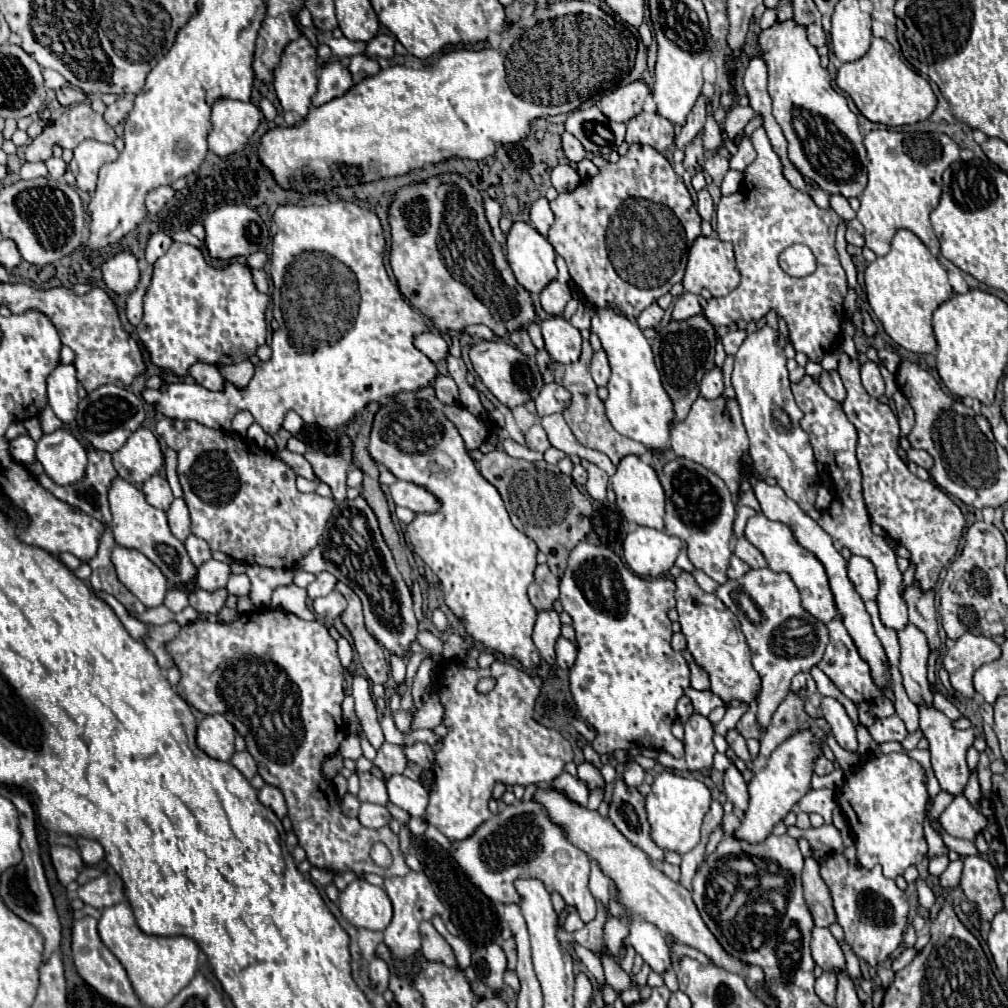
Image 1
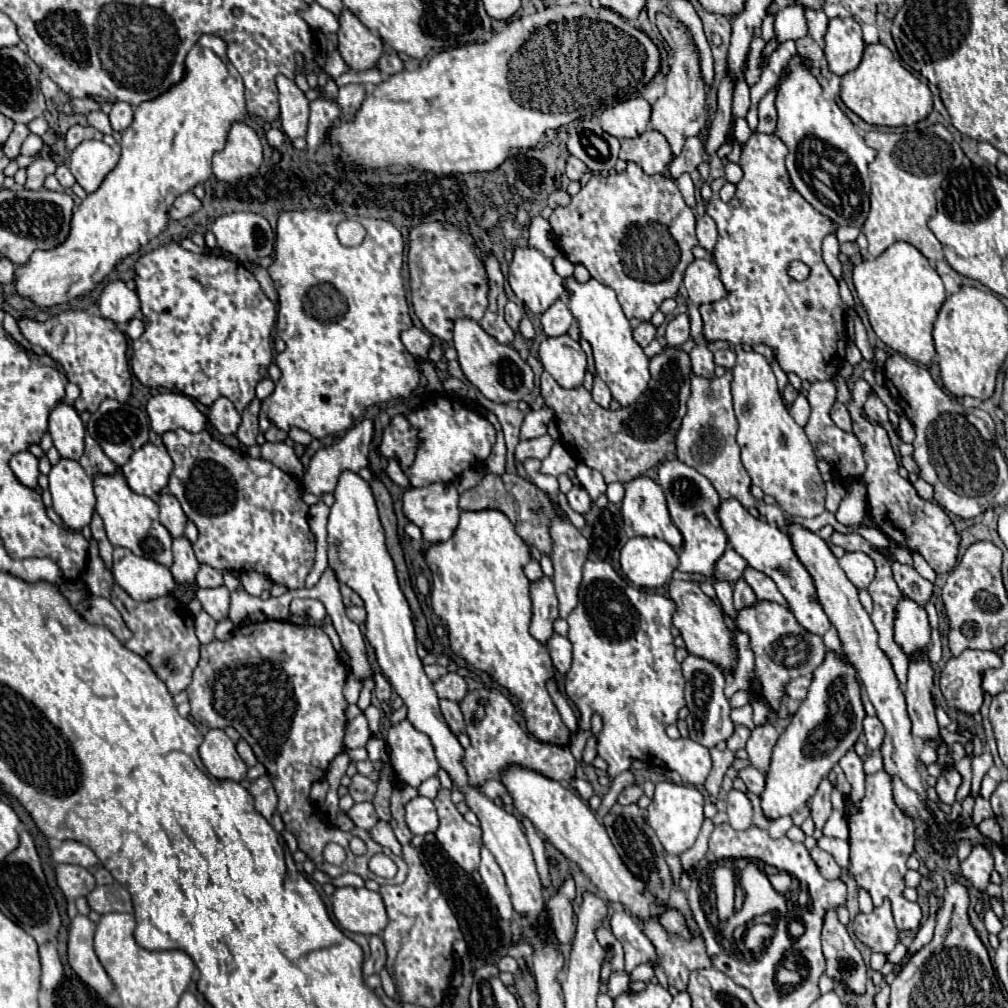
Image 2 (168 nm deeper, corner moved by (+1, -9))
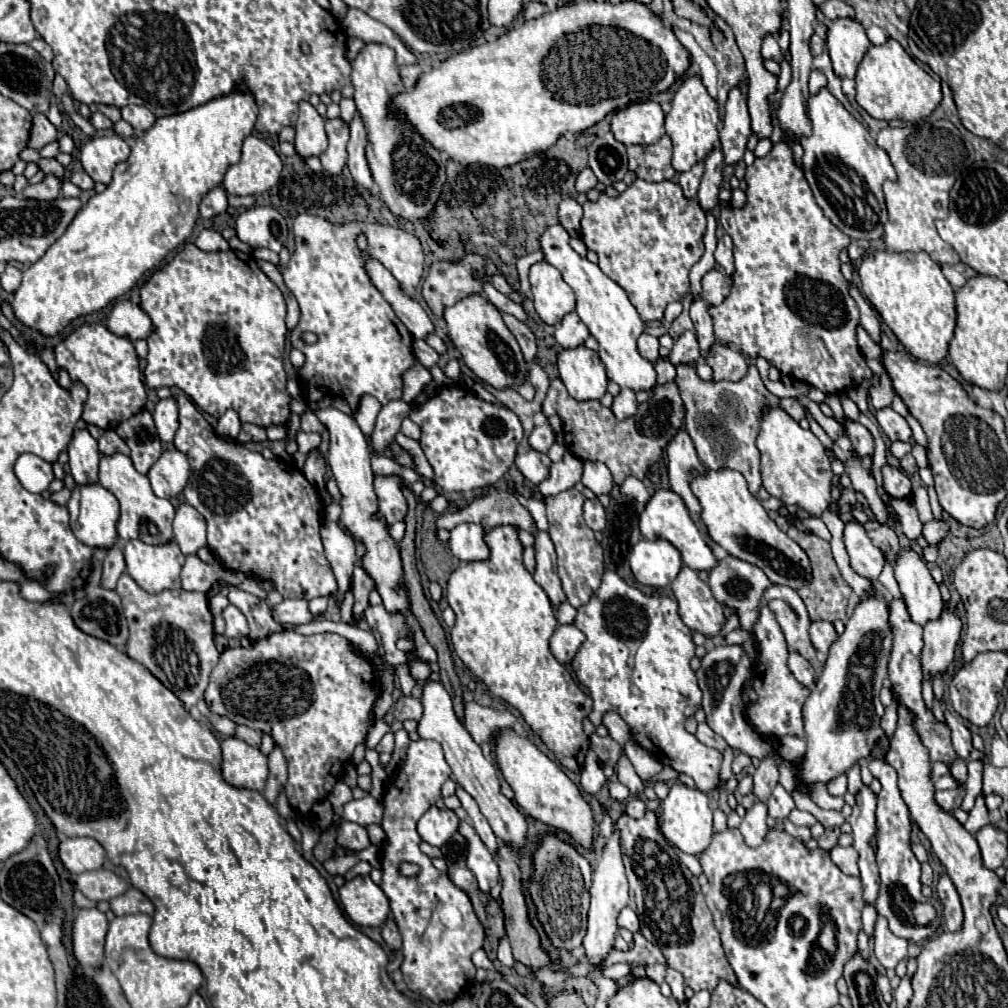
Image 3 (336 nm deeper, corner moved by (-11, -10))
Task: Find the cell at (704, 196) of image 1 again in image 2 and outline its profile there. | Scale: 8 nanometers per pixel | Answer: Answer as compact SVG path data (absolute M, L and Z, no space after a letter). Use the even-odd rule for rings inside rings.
M709 215L697 217L697 241L709 253L713 251L713 243L717 241L717 227Z

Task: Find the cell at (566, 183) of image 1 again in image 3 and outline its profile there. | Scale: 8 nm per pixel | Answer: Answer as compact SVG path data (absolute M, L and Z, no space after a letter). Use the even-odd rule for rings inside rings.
M565 198L559 204L559 224L569 232L569 236L581 234L581 218L583 218L583 208L577 200Z

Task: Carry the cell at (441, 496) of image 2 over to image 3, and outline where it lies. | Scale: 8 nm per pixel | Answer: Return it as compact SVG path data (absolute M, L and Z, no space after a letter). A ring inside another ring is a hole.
M459 524L451 530L451 552L463 562L483 562L489 558L485 528L479 524Z

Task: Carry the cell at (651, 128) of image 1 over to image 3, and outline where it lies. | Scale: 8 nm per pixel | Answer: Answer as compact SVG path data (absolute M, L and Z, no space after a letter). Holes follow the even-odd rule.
M663 136L659 142L649 146L627 146L629 170L637 178L647 182L663 182L675 176L671 166L671 138Z

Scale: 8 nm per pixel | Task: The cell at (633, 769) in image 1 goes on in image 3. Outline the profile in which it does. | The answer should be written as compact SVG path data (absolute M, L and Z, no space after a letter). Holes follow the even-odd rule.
M629 798L625 804L625 814L631 818L641 818L645 816L645 800L641 798Z

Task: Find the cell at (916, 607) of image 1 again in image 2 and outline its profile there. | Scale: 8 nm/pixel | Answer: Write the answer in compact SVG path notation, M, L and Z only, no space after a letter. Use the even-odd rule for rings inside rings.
M893 563L891 565L893 569L893 577L903 593L905 599L909 601L915 601L917 605L925 607L927 601L931 599L933 595L933 585L929 581L925 581L913 567L909 565L901 565L901 563Z

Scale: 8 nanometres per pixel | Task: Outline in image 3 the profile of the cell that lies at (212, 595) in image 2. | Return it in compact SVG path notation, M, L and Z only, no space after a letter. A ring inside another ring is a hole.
M229 604L223 610L223 618L227 622L227 630L225 630L227 638L237 638L237 640L247 638L249 626L247 626L247 620L245 620L245 616L243 616L243 612L239 608L235 608L235 606Z

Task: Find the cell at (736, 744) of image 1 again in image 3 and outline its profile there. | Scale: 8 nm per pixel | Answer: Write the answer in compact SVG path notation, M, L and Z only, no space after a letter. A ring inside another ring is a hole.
M777 784L777 788L773 790L767 806L769 806L769 816L771 818L785 820L789 816L789 812L795 808L795 802L793 802L791 794L785 792L785 788L781 784Z

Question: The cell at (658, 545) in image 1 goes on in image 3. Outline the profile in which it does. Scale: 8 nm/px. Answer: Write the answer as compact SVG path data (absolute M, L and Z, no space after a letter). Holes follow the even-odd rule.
M643 538L633 546L629 564L631 564L633 576L641 584L663 588L677 578L683 566L683 560L677 548L673 548L673 544L669 544L667 540Z

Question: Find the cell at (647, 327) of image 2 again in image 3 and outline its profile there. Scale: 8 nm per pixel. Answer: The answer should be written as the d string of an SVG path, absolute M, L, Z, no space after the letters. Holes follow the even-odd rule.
M641 334L637 340L637 350L645 360L655 362L659 358L659 340L649 334Z

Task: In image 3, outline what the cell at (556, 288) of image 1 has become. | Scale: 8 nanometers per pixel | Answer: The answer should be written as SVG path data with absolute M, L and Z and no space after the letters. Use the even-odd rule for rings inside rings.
M575 312L567 314L557 326L555 326L555 340L561 344L561 348L577 348L589 338L589 330L579 320Z

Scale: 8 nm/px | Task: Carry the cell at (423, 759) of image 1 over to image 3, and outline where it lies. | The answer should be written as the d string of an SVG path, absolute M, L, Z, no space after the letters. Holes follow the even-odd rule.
M417 740L409 744L405 762L397 770L395 778L387 782L383 794L383 822L381 828L387 834L383 848L383 880L381 890L389 898L391 912L401 928L403 936L403 964L401 972L409 990L425 996L435 1004L453 1002L467 982L475 976L475 966L471 956L475 950L483 948L485 928L477 914L473 912L469 896L457 888L447 874L439 872L431 858L419 850L419 834L415 830L417 820L441 798L441 786L451 778L451 768L445 762L443 748L435 740ZM413 862L421 872L413 878L401 874L401 864Z

